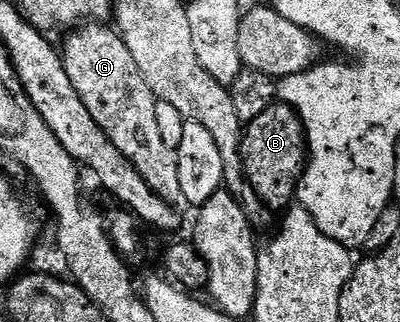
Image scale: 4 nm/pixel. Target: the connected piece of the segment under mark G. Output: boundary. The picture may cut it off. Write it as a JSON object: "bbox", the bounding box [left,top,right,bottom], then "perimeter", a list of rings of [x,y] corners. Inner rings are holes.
{"bbox":[62,22,180,198],"perimeter":[[[104,22],[82,23],[62,47],[64,69],[82,102],[103,130],[156,193],[165,198],[179,197],[180,161],[169,146],[164,148],[161,127],[158,126],[157,96],[151,81],[134,62],[120,32]]]}

